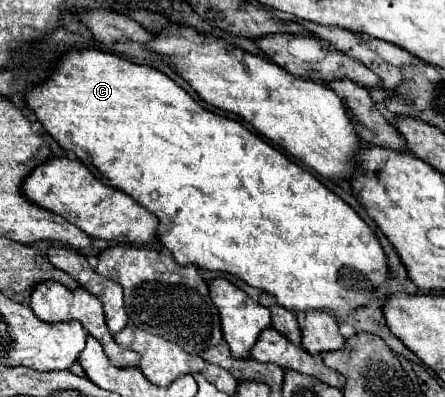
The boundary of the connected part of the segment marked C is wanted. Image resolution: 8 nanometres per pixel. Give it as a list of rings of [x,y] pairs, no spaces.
[[[95,48],[69,50],[61,56],[61,60],[57,60],[53,72],[47,74],[47,78],[41,84],[37,84],[25,92],[25,106],[37,116],[37,120],[43,124],[45,132],[49,136],[53,136],[63,150],[73,152],[87,168],[99,170],[103,184],[123,190],[135,202],[139,202],[143,208],[147,208],[149,212],[153,212],[159,218],[157,238],[173,254],[175,262],[181,266],[195,264],[205,270],[235,274],[241,280],[245,280],[249,286],[255,286],[267,294],[273,294],[279,300],[279,304],[291,312],[323,310],[333,316],[337,316],[337,314],[347,316],[355,308],[365,306],[371,300],[371,296],[369,296],[371,290],[381,288],[383,284],[389,284],[389,272],[387,272],[383,248],[381,248],[377,236],[371,232],[371,228],[357,216],[357,212],[349,204],[345,204],[337,194],[333,194],[329,188],[325,188],[307,170],[303,170],[301,166],[291,162],[285,154],[275,150],[271,144],[261,140],[257,134],[249,132],[243,124],[205,110],[183,88],[179,88],[169,76],[165,76],[163,72],[159,72],[151,66],[137,66],[133,62],[127,62],[127,60],[115,56],[115,54],[101,52]]]

